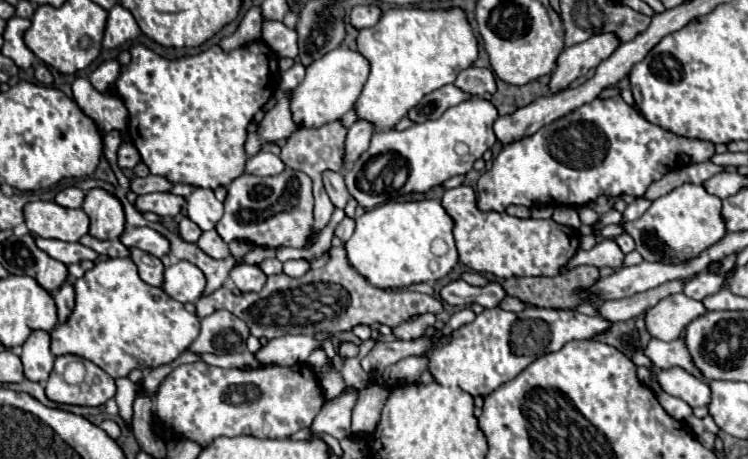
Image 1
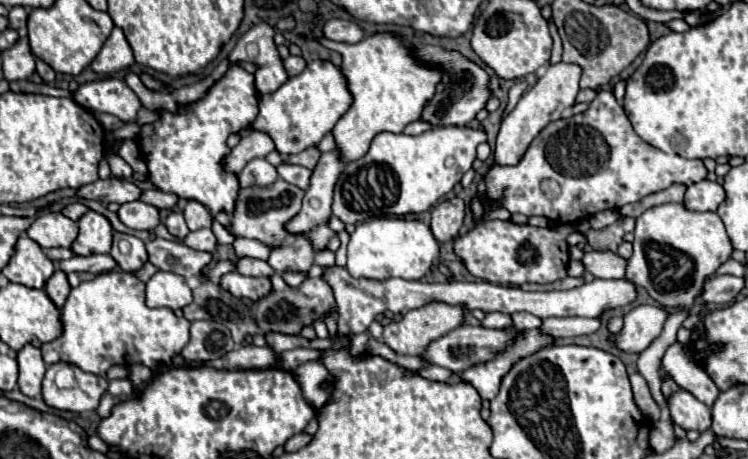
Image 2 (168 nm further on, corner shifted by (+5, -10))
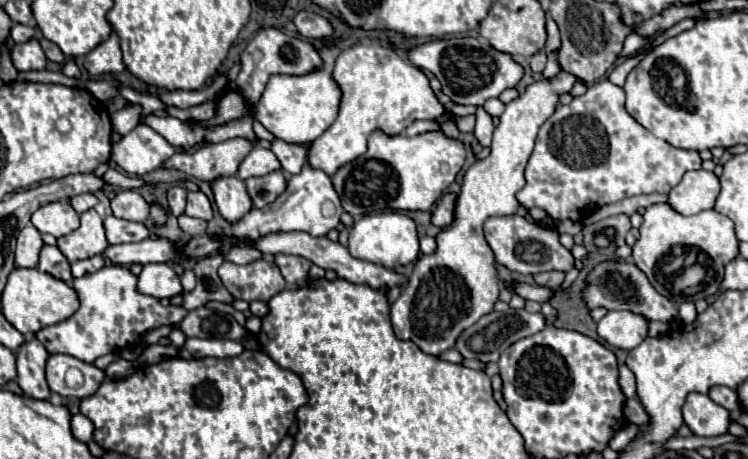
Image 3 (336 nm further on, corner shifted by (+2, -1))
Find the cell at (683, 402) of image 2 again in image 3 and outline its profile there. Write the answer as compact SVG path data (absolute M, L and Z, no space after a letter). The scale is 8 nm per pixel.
M689 394L683 406L683 422L695 436L725 434L731 420L729 412L715 404L707 394Z

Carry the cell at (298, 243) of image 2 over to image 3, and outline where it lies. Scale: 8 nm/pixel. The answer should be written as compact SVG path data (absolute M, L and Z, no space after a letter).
M277 254L275 256L275 264L279 266L283 278L287 280L289 286L293 284L301 284L307 278L307 272L311 268L311 262L307 262L307 258L299 258L299 256L285 256L285 254Z

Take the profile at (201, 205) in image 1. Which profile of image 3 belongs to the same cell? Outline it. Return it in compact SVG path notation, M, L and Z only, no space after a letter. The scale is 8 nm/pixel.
M201 190L189 192L189 194L187 194L185 214L187 214L187 216L193 216L193 218L201 218L201 220L211 220L211 218L213 218L213 210L211 210L209 198L207 198Z

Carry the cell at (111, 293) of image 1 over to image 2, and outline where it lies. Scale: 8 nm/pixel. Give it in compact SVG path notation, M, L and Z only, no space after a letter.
M108 271L96 275L92 281L80 283L80 287L72 289L66 305L62 309L62 335L54 341L48 341L40 347L44 363L52 365L58 361L78 365L86 373L94 373L106 377L106 371L112 365L132 367L136 363L146 365L154 373L166 373L172 369L172 359L180 355L184 345L190 341L190 321L184 317L176 317L172 309L150 309L146 305L146 285L132 273L126 271Z

